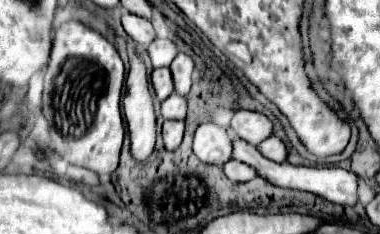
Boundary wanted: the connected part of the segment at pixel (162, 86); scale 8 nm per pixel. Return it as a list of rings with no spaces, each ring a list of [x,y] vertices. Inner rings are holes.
[[[154,68],[152,72],[152,86],[154,86],[154,92],[158,96],[158,100],[166,100],[174,88],[172,88],[172,76],[170,76],[170,68]]]

